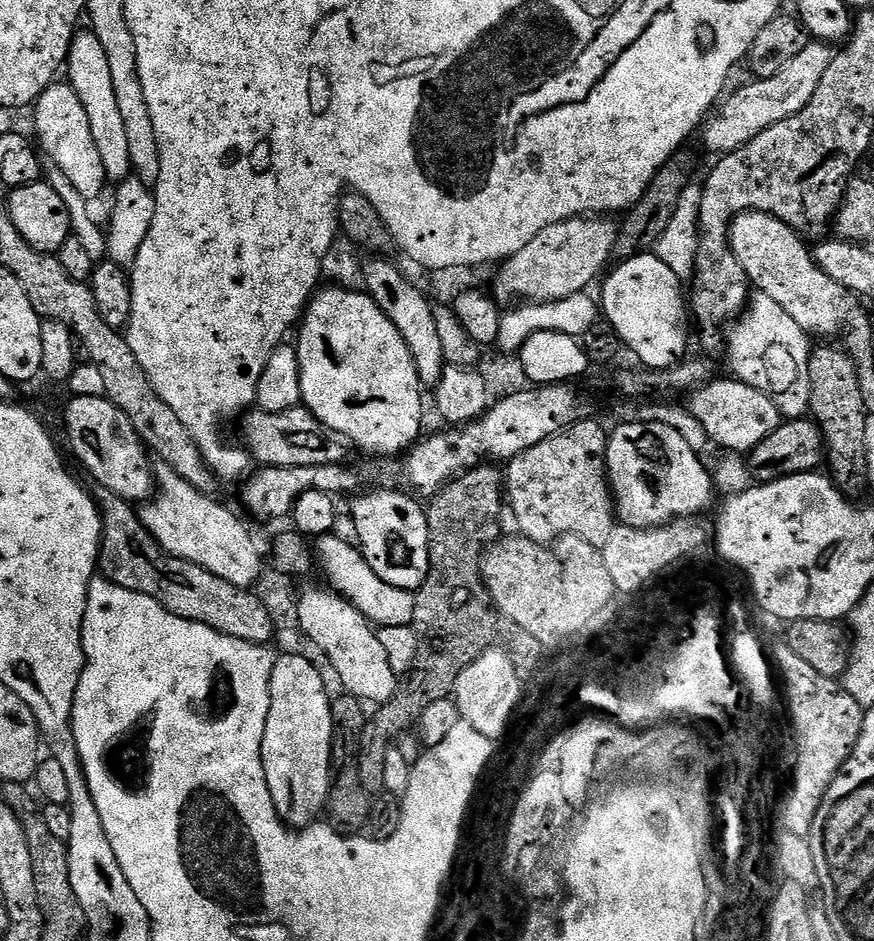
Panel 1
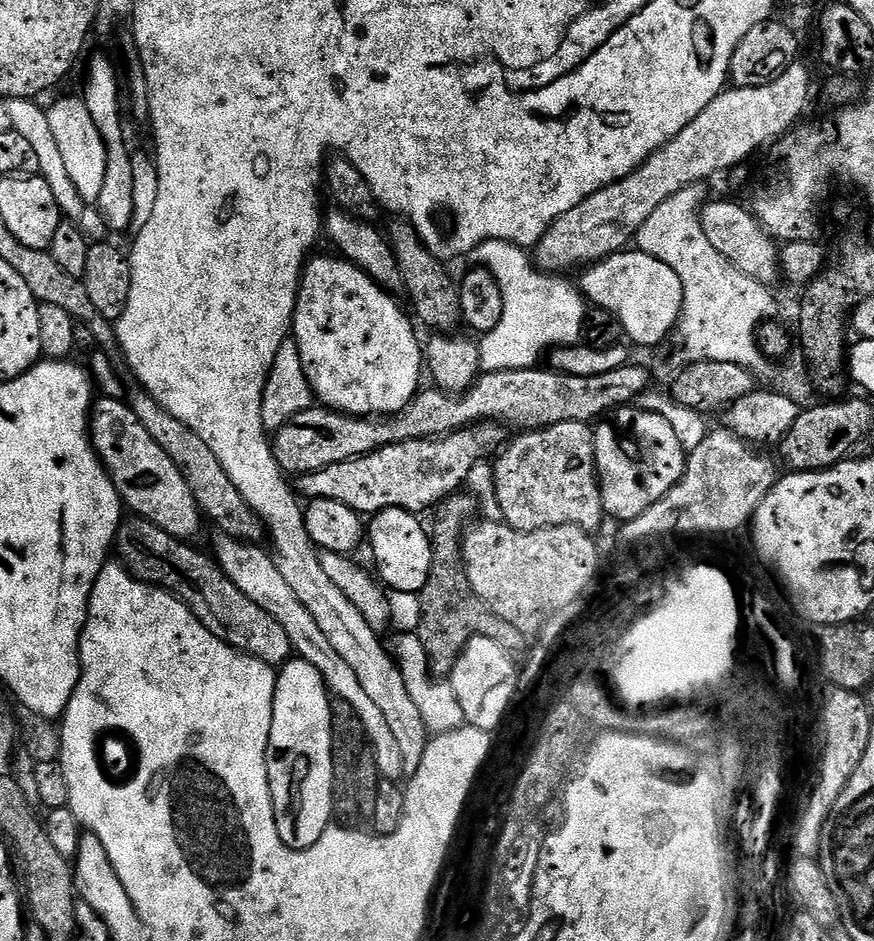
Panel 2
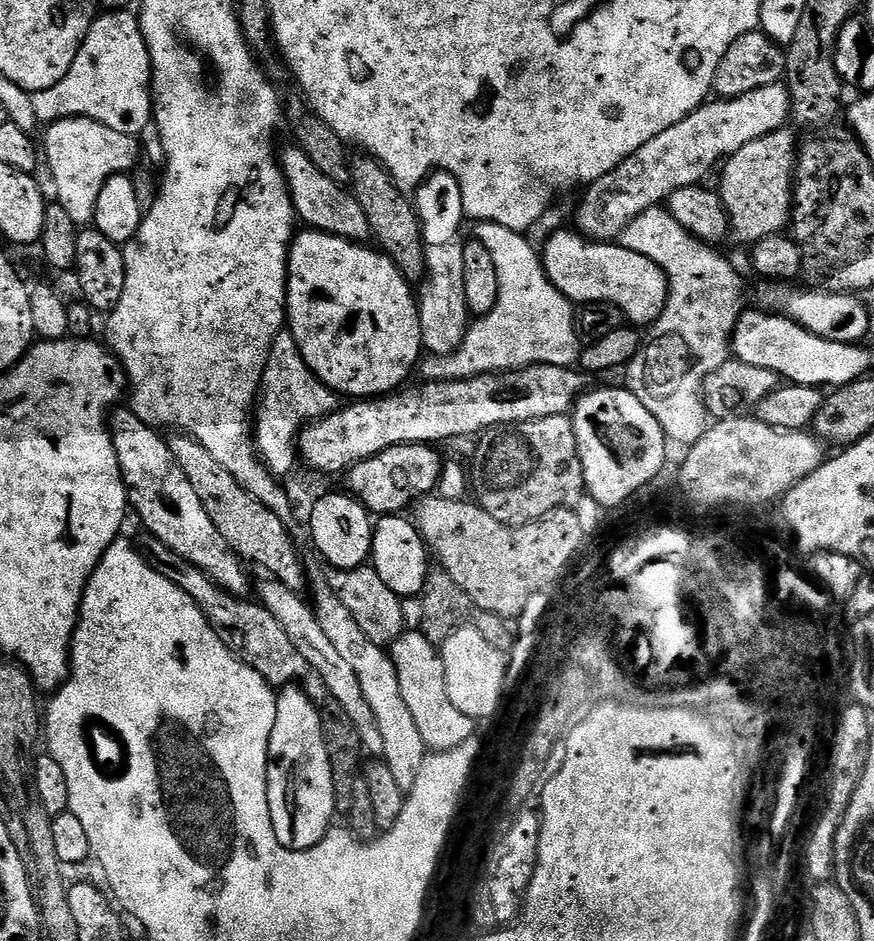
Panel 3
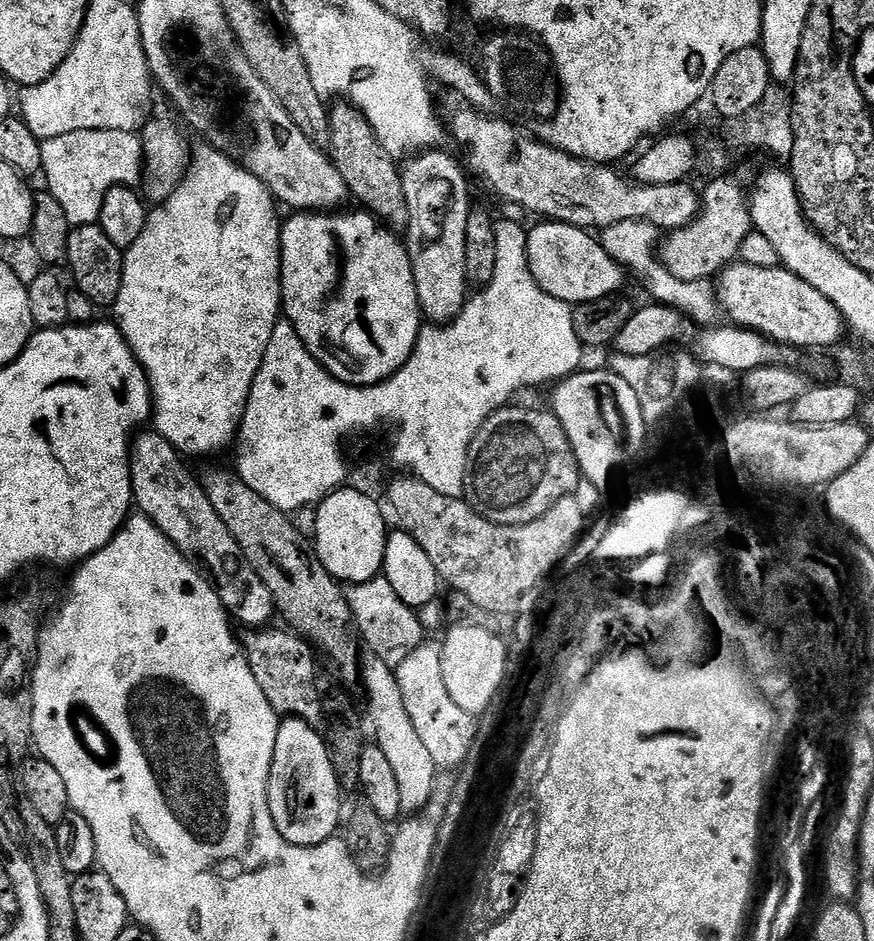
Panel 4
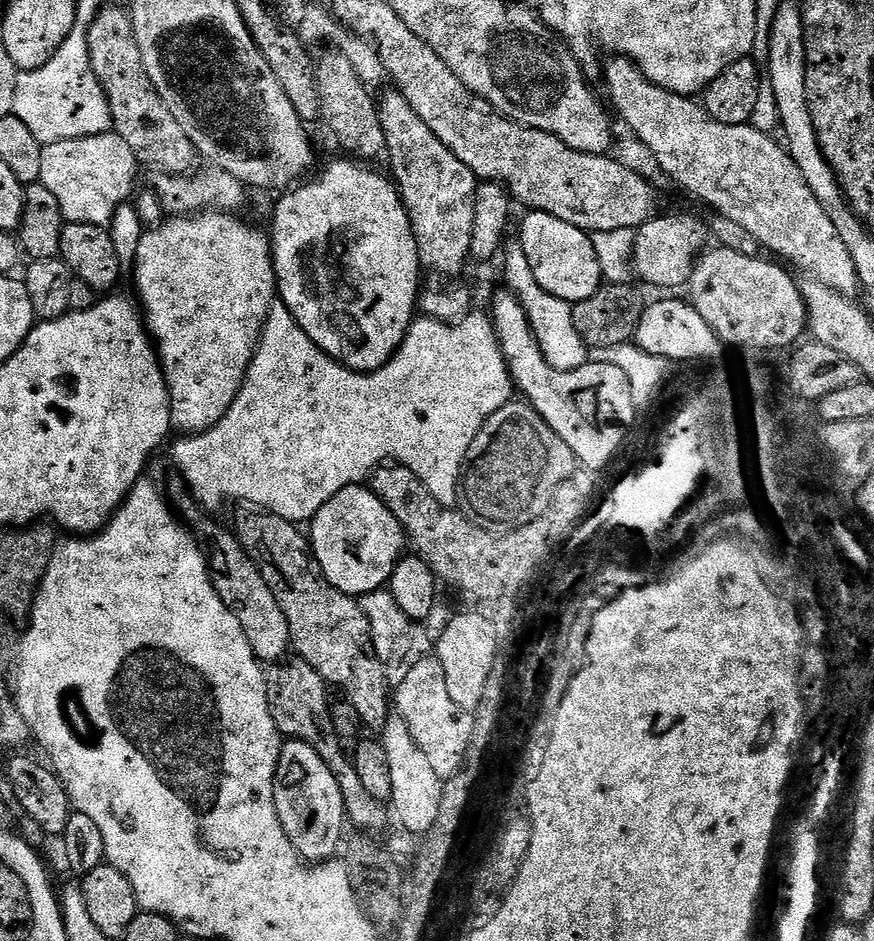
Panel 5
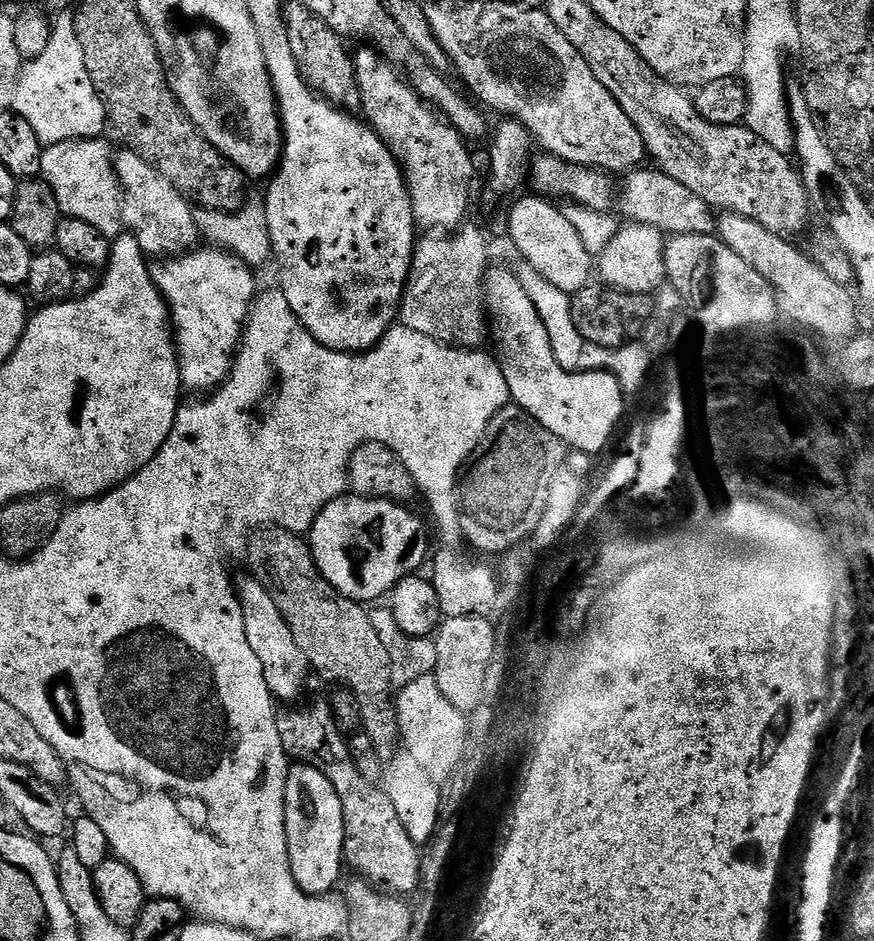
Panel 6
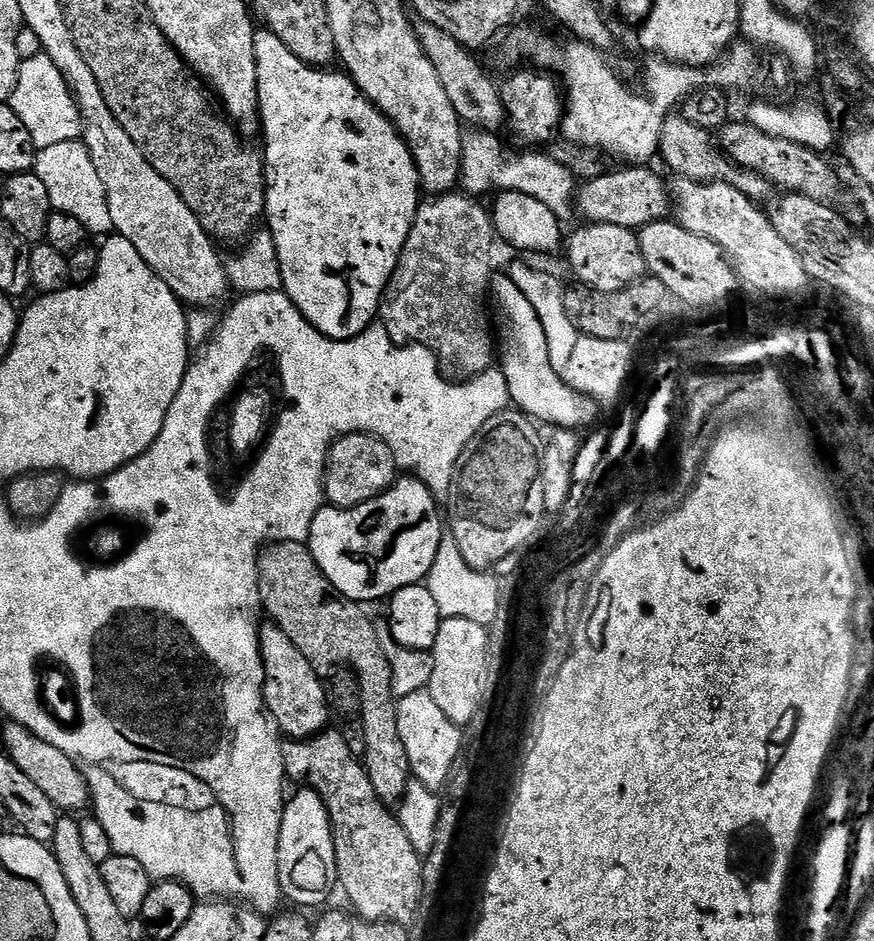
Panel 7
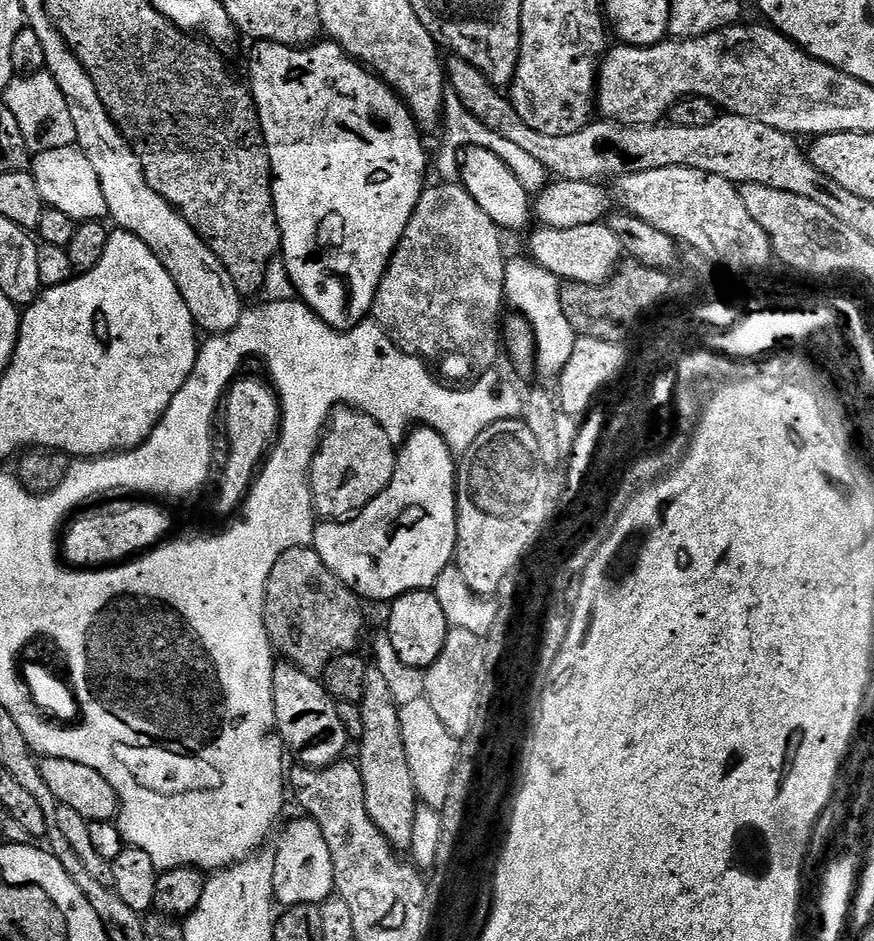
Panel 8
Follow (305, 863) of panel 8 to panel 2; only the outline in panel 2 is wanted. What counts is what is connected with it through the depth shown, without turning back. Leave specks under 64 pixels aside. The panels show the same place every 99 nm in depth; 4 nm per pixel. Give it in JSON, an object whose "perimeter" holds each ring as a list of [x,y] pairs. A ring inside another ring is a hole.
{"perimeter":[[[299,658],[279,665],[266,754],[268,789],[272,792],[278,838],[295,852],[321,843],[324,832],[333,823],[332,791],[336,788],[337,760],[332,750],[333,739],[332,700],[322,674]]]}

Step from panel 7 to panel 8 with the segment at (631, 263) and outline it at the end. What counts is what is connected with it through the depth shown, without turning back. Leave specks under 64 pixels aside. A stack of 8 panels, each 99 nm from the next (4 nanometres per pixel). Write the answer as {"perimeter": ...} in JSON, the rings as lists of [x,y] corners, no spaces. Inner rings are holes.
{"perimeter":[[[607,223],[574,226],[574,230],[554,230],[543,226],[535,230],[537,232],[528,240],[527,255],[561,282],[573,280],[583,284],[603,284],[621,263],[620,243]]]}

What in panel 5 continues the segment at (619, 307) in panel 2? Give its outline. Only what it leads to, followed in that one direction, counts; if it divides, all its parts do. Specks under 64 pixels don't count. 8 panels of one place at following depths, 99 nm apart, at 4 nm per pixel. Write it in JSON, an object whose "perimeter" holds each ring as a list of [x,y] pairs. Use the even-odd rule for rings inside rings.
{"perimeter":[[[529,211],[527,215],[520,224],[518,243],[526,250],[526,259],[530,262],[530,270],[534,270],[534,278],[538,278],[538,286],[570,305],[590,298],[602,283],[591,235],[545,212]]]}

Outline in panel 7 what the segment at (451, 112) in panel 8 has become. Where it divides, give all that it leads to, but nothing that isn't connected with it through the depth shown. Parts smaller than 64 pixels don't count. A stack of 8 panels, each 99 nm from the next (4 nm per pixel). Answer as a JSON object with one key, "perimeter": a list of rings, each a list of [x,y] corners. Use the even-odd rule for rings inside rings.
{"perimeter":[[[468,130],[461,135],[460,184],[463,191],[480,198],[483,192],[496,188],[497,193],[526,194],[537,202],[542,202],[542,206],[550,206],[552,213],[561,218],[567,218],[574,212],[578,180],[572,171],[542,150],[524,150],[521,156],[515,156],[500,138],[499,135],[479,130]]]}

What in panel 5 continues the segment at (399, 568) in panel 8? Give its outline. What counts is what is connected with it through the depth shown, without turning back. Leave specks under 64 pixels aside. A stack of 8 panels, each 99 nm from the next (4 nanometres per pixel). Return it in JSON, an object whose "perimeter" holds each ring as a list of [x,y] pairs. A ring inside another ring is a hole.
{"perimeter":[[[352,484],[338,490],[310,521],[310,543],[322,574],[338,590],[357,598],[383,589],[406,552],[406,537],[398,518],[372,493],[371,487]]]}

